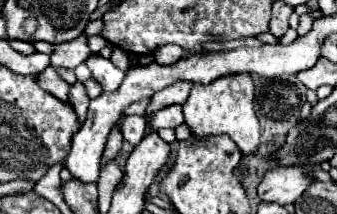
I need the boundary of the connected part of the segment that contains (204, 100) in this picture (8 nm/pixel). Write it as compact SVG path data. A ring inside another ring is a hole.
M233 74L225 78L217 78L215 82L201 86L193 84L191 94L187 102L183 104L185 124L189 126L191 134L195 138L207 138L207 136L219 136L227 134L242 152L241 165L233 170L235 177L242 183L249 176L248 169L244 165L259 146L259 120L253 110L253 96L255 96L255 84L249 74Z

